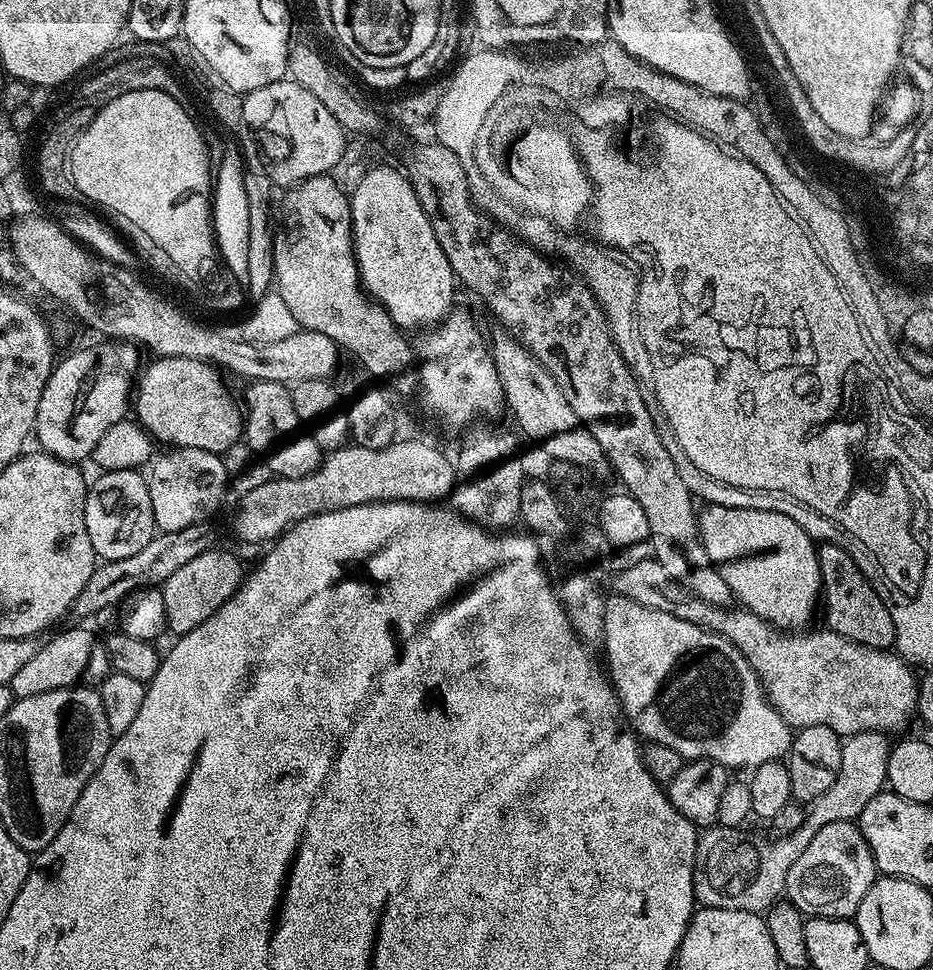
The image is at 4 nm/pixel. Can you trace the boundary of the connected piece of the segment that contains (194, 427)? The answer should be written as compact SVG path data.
M161 356L159 358L153 359L151 362L153 364L145 363L143 365L142 371L139 373L138 379L135 381L135 384L134 384L134 416L135 416L135 419L138 421L140 427L143 428L144 431L147 432L148 435L152 437L153 441L160 443L160 440L161 440L162 443L168 444L164 446L171 446L172 448L193 448L194 450L206 450L207 452L214 452L217 454L226 453L228 450L230 450L232 446L234 446L235 444L241 443L241 440L244 434L244 416L242 415L242 408L241 408L241 405L238 403L238 400L237 400L238 405L236 405L235 398L232 397L230 393L228 393L228 388L226 385L224 385L223 378L220 377L220 375L222 375L220 368L218 368L215 364L209 363L206 360L195 360L194 358L182 358L181 356Z

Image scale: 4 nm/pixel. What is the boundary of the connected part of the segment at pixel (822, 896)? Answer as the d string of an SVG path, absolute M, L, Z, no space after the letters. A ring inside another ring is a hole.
M847 820L830 822L830 826L822 826L822 830L814 834L814 839L799 856L798 862L790 866L786 896L805 917L846 920L855 917L866 890L870 890L877 875L872 852L859 827Z

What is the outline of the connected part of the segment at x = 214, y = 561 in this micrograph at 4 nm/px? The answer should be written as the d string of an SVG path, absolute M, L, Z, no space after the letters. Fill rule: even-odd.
M210 546L198 558L186 562L166 578L162 585L164 601L166 602L167 631L176 632L177 637L185 636L194 626L206 622L214 610L218 610L233 596L244 582L246 568L240 565L240 560L232 552L223 552L217 546Z

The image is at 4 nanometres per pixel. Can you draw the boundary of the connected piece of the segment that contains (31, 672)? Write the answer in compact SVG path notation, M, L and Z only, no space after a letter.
M68 628L65 632L58 633L53 640L45 639L42 650L38 650L38 654L34 654L34 658L30 658L30 662L26 662L26 666L22 666L18 674L14 674L10 685L12 693L19 698L42 694L46 690L75 688L83 681L80 680L83 676L88 682L103 680L110 671L108 651L98 640L96 644L97 633L89 628Z

